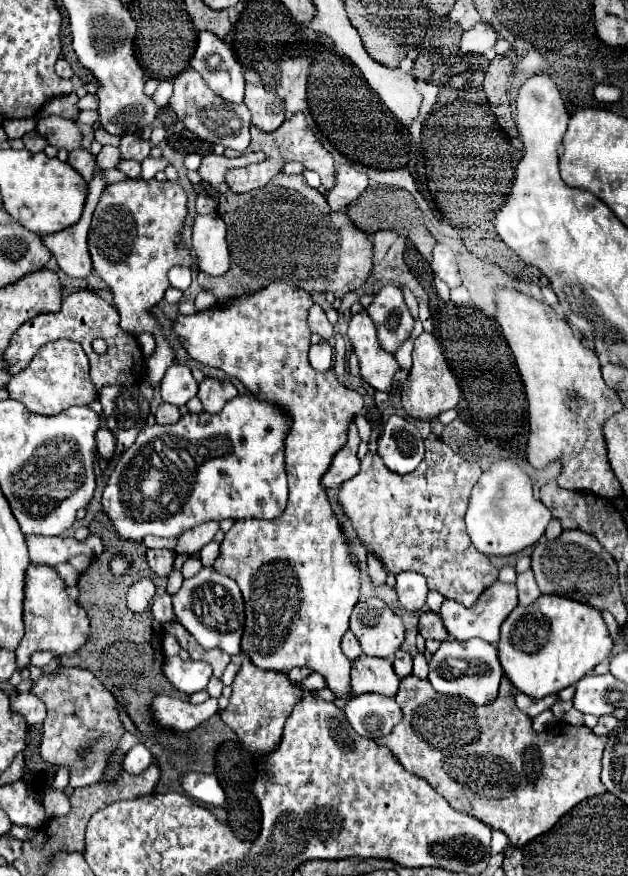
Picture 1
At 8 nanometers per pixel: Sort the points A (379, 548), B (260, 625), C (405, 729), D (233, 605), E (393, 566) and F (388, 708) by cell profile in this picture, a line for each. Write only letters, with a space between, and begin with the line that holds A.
A E
B
C
D
F

